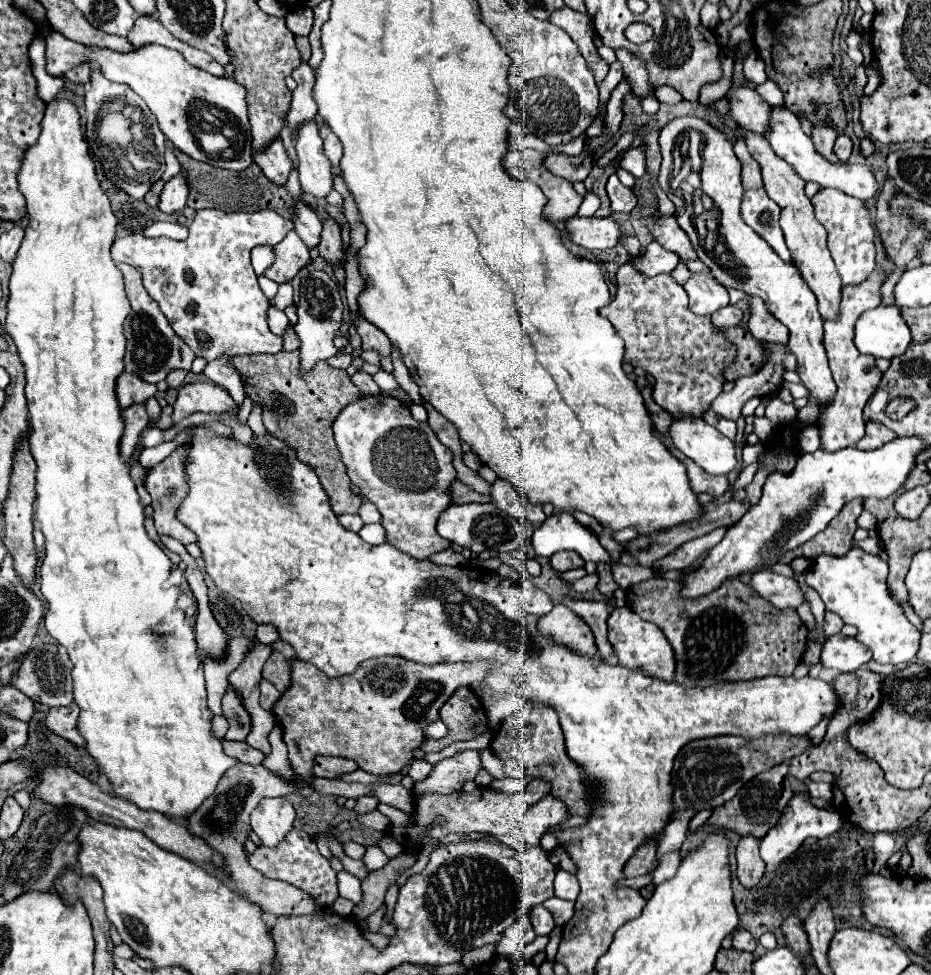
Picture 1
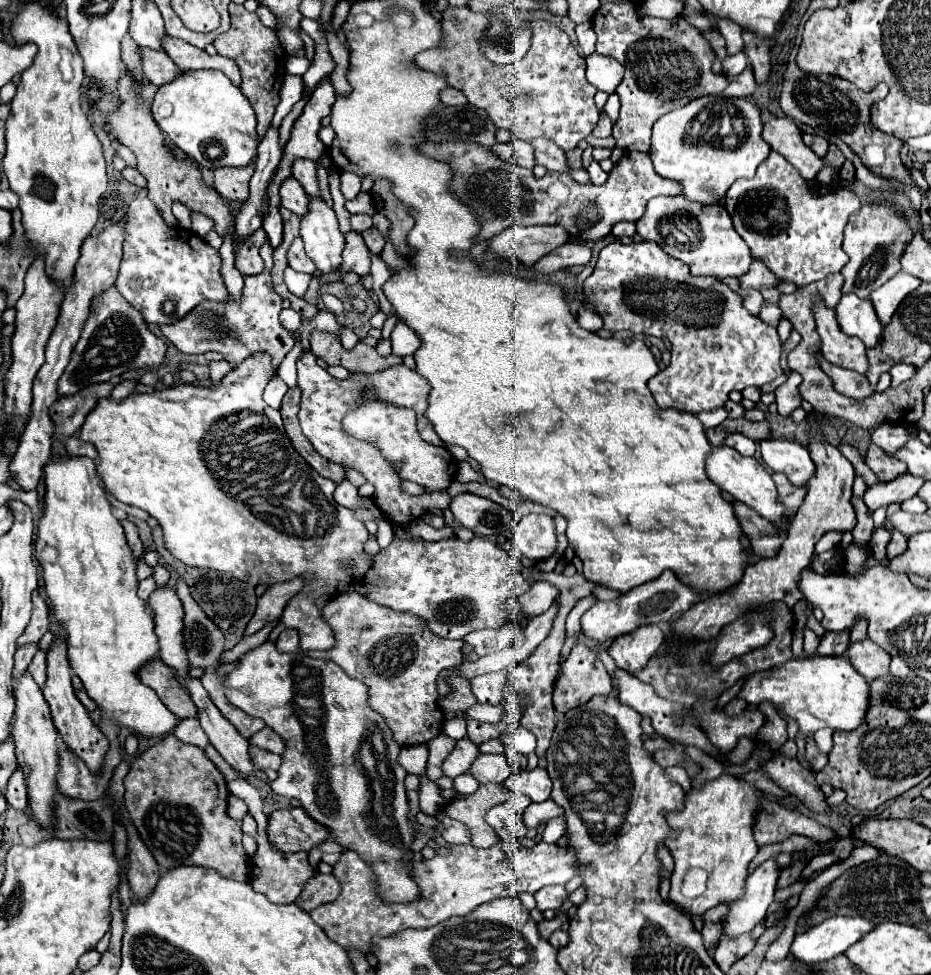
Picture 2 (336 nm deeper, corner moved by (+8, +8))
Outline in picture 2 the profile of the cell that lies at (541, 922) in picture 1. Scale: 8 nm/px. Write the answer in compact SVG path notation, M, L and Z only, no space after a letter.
M544 886L538 892L534 892L534 898L536 898L536 908L544 912L544 910L558 910L568 898L568 894L564 886Z

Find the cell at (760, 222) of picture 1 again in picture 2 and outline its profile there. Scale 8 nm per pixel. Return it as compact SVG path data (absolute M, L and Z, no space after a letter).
M770 152L752 180L736 180L732 184L724 206L736 232L750 246L752 256L762 258L776 276L800 288L844 268L848 256L842 250L842 230L846 220L858 212L860 200L850 188L826 194L810 192L798 170L778 152Z

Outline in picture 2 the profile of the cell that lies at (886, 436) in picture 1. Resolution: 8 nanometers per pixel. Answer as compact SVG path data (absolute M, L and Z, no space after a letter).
M872 442L868 444L866 464L868 464L868 468L870 468L882 482L888 482L888 480L896 478L898 474L906 472L906 464L902 464L902 460L886 454L886 452L880 450L878 446L874 446Z

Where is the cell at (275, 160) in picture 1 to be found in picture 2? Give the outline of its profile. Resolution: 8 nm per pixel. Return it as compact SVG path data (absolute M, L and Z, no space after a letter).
M294 176L286 178L280 184L280 204L284 208L288 208L290 212L304 216L308 210L308 196L304 192L304 188L298 184L298 180L294 180Z

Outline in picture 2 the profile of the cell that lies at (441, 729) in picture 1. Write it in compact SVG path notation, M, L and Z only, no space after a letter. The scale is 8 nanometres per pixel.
M480 754L470 767L470 774L480 782L502 784L512 776L512 768L504 754Z

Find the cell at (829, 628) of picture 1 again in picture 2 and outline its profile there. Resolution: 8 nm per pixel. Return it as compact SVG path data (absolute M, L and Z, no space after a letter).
M842 630L842 632L826 632L822 636L822 642L818 646L818 654L820 656L836 656L836 654L844 654L850 640L848 640L850 630Z

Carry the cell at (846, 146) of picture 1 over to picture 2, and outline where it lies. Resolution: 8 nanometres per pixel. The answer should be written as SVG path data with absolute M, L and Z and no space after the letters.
M806 134L806 144L808 144L820 158L824 158L824 156L828 154L828 148L830 148L830 144L828 144L828 140L826 140L824 136L810 136L810 134Z

